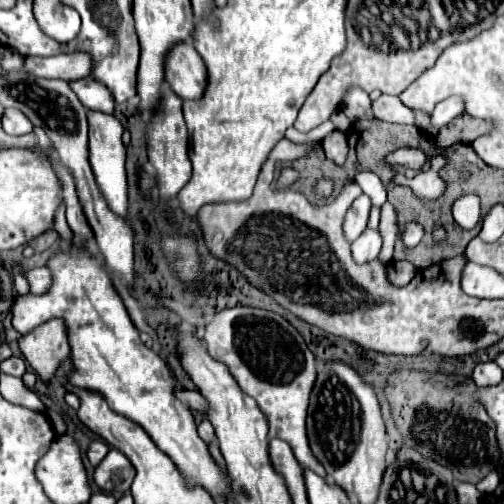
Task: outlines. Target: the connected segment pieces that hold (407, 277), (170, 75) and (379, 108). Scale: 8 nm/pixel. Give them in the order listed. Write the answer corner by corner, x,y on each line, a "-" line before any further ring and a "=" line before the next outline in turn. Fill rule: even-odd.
390,262
390,278
398,286
406,286
416,276
416,266
410,262
=
178,44
166,60
166,82
182,100
200,100
208,86
208,70
192,44
=
382,94
378,100
372,102
374,116
384,122
394,124
414,124
414,114
410,108
406,108
398,96
386,96

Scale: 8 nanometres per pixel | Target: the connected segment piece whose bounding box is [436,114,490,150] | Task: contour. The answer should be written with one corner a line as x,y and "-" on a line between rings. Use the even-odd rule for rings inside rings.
462,114
460,118
454,118
448,126
444,126
436,138
436,148
438,150
444,150
444,148
450,148
452,144
456,142
462,142
462,144
470,144
474,142
480,134
488,132
490,130
490,124
484,122
484,120
474,120
472,116
466,116

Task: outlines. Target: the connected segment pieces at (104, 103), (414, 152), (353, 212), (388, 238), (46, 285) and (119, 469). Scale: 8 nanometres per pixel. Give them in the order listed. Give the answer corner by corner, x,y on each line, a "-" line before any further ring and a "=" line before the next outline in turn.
82,78
82,80
70,82
70,88
74,90
78,100
88,110
98,110
98,112
112,114
114,98
110,96
108,88
104,88
104,84
98,84
96,80
90,80
90,78
=
404,148
404,150
396,150
392,154
386,156
386,164
390,164
392,168
412,168
412,170
420,170
428,160
428,154
424,150
418,148
=
366,194
358,196
352,202
352,206
346,214
346,222
344,222
344,232
350,242
354,242
358,238
358,234
364,232
366,222
368,222
368,214
370,214
370,206
372,206
372,202
370,202
370,196
366,196
=
386,202
382,206
382,216
380,216
380,234
382,234
382,252
380,252
380,258
384,262
390,262
392,260
392,250
394,250
394,244
396,240
400,238
400,228
398,228
398,214
396,214
396,208
=
38,268
28,272
28,282
30,282
30,292
32,294
46,294
50,290
52,284
52,272
48,270
48,274
40,272
=
116,448
108,452
106,460
102,460
102,464
98,464
94,472
94,482
100,486
100,490
112,494
128,492
132,480
134,480
134,466

